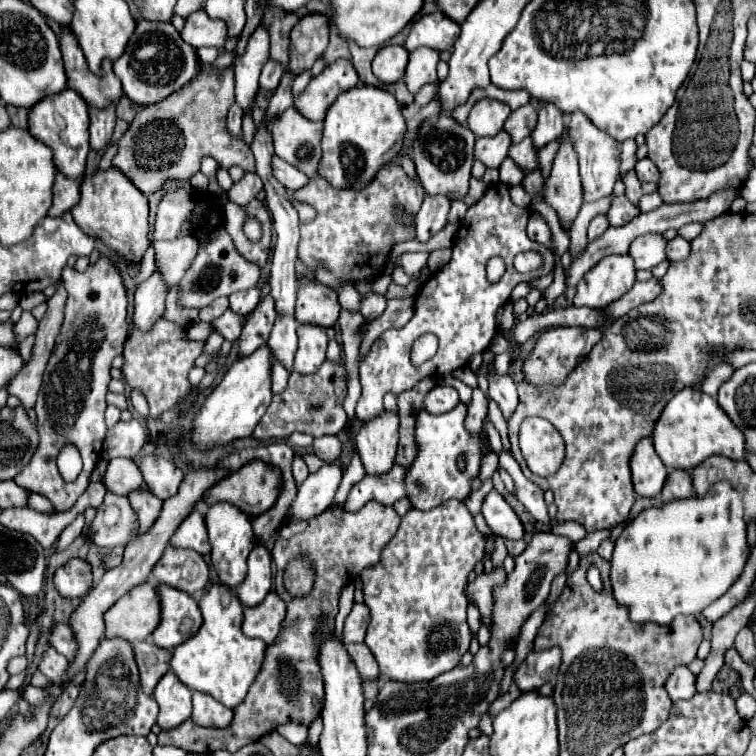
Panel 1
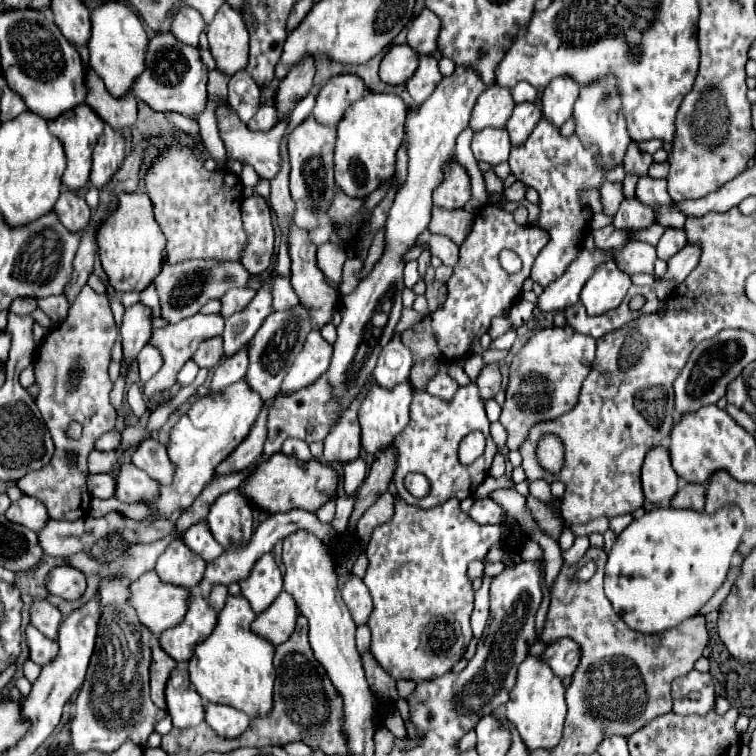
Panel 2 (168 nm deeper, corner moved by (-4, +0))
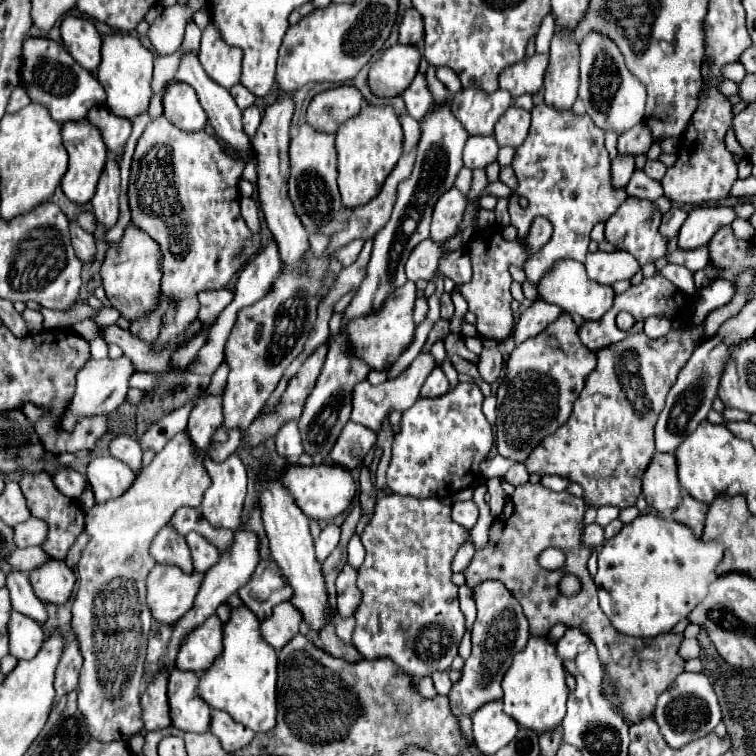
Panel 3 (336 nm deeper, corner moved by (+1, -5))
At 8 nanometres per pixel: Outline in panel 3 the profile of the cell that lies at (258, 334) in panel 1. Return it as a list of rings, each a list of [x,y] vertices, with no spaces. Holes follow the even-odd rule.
[[[203,396],[189,414],[187,432],[193,438],[193,444],[204,450],[215,434],[215,430],[223,424],[223,398],[221,396]]]

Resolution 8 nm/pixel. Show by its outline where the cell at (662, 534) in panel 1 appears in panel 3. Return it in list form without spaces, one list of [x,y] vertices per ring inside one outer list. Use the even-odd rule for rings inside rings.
[[[653,514],[637,516],[631,524],[625,524],[617,536],[613,536],[611,540],[607,540],[607,542],[601,546],[601,552],[599,552],[599,570],[597,570],[597,574],[595,574],[595,584],[597,584],[597,592],[599,592],[599,606],[601,606],[601,610],[605,612],[605,616],[611,620],[611,624],[613,624],[619,632],[623,632],[623,634],[627,634],[627,636],[653,638],[653,636],[671,632],[673,626],[675,626],[679,620],[687,618],[687,616],[691,614],[693,606],[697,606],[697,604],[705,598],[707,586],[709,586],[711,580],[715,578],[715,568],[717,568],[717,564],[719,564],[721,558],[723,558],[723,550],[725,550],[725,548],[723,548],[723,542],[721,542],[721,540],[717,540],[717,542],[715,542],[715,540],[713,540],[713,542],[709,540],[709,542],[705,542],[703,538],[697,538],[697,536],[693,534],[693,530],[689,530],[689,526],[681,526],[681,522],[663,520],[661,516],[653,516]]]

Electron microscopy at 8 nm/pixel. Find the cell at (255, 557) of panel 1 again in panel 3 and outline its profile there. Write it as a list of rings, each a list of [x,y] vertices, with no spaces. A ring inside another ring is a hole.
[[[261,560],[249,584],[245,584],[237,594],[259,620],[267,620],[275,604],[291,598],[289,584],[273,560]]]

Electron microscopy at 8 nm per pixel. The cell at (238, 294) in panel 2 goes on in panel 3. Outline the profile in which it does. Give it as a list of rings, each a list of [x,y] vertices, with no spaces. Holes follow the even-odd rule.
[[[223,288],[223,290],[215,290],[215,292],[201,292],[199,294],[199,320],[201,322],[209,322],[213,324],[217,320],[217,316],[221,314],[221,310],[233,300],[233,292]]]

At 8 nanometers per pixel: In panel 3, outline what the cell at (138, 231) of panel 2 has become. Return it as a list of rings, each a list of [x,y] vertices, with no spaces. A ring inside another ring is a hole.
[[[129,224],[125,228],[119,242],[109,242],[107,246],[109,248],[105,252],[105,260],[103,260],[103,266],[99,272],[105,294],[111,302],[111,306],[117,308],[121,312],[121,316],[125,316],[127,320],[133,322],[133,320],[145,316],[157,304],[159,282],[161,282],[159,268],[161,268],[161,260],[163,260],[161,248],[157,246],[157,242],[153,242],[153,238],[149,238],[149,234],[139,230],[135,224]]]

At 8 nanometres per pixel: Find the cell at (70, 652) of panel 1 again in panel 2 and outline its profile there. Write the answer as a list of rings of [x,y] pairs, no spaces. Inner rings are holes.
[[[34,601],[30,607],[30,621],[50,639],[58,637],[58,627],[62,623],[62,613],[48,601]]]

